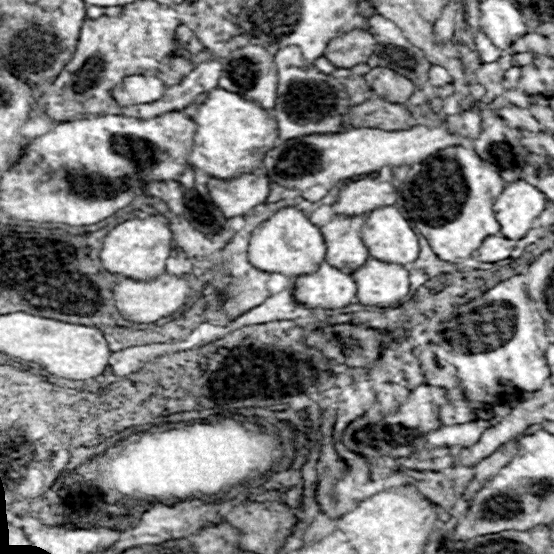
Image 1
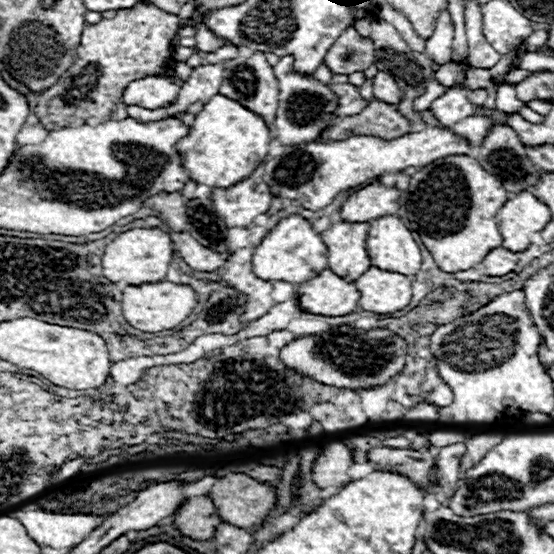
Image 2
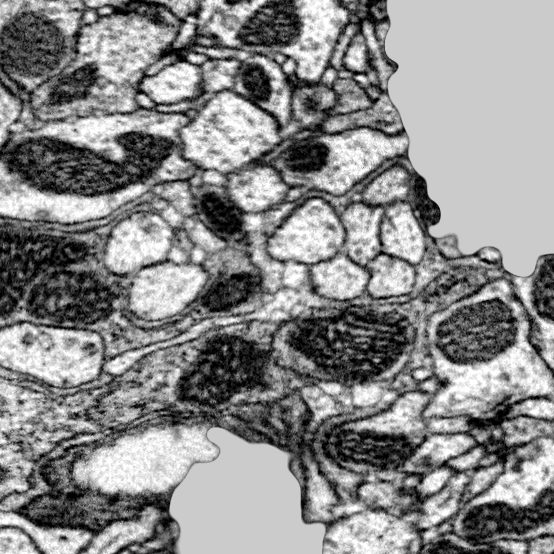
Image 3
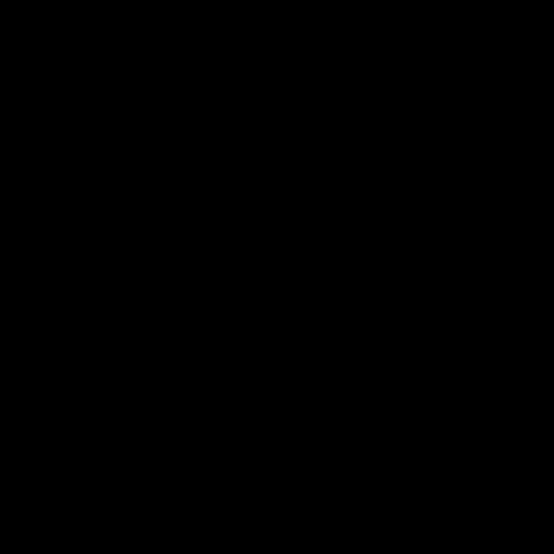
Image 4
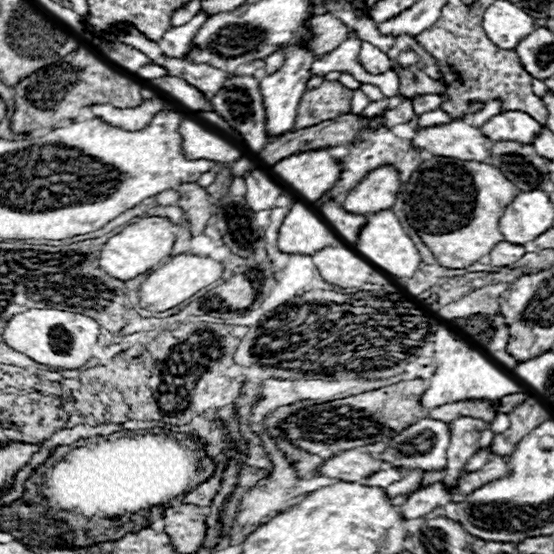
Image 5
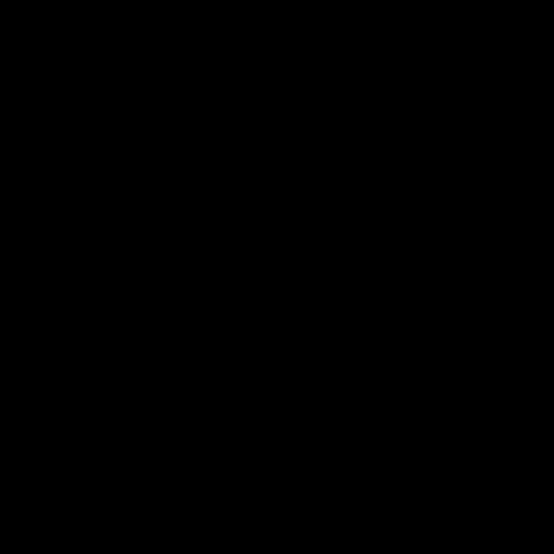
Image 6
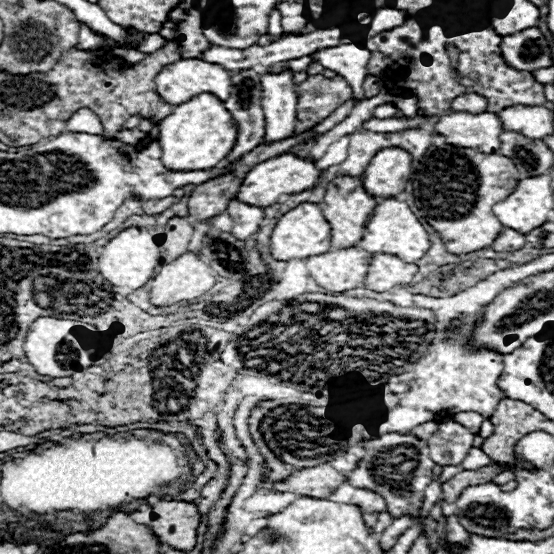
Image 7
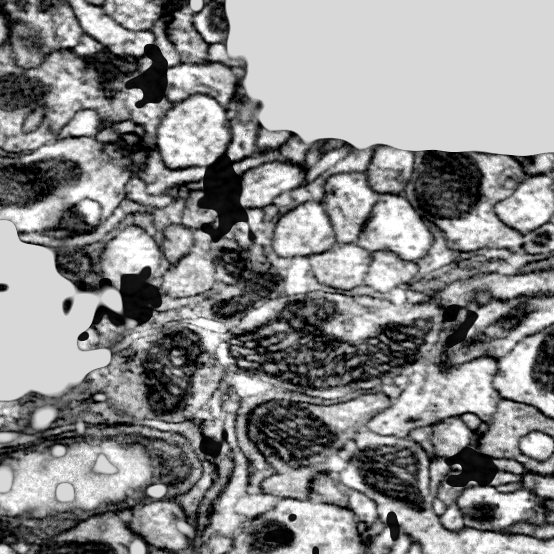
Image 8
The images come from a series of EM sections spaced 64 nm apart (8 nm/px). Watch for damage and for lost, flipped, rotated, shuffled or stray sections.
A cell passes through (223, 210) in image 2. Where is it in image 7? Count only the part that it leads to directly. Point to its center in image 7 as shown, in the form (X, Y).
(246, 219)

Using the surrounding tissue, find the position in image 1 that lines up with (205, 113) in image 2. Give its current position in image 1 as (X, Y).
(204, 106)

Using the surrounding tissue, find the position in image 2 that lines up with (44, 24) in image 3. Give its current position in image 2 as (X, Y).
(47, 28)

